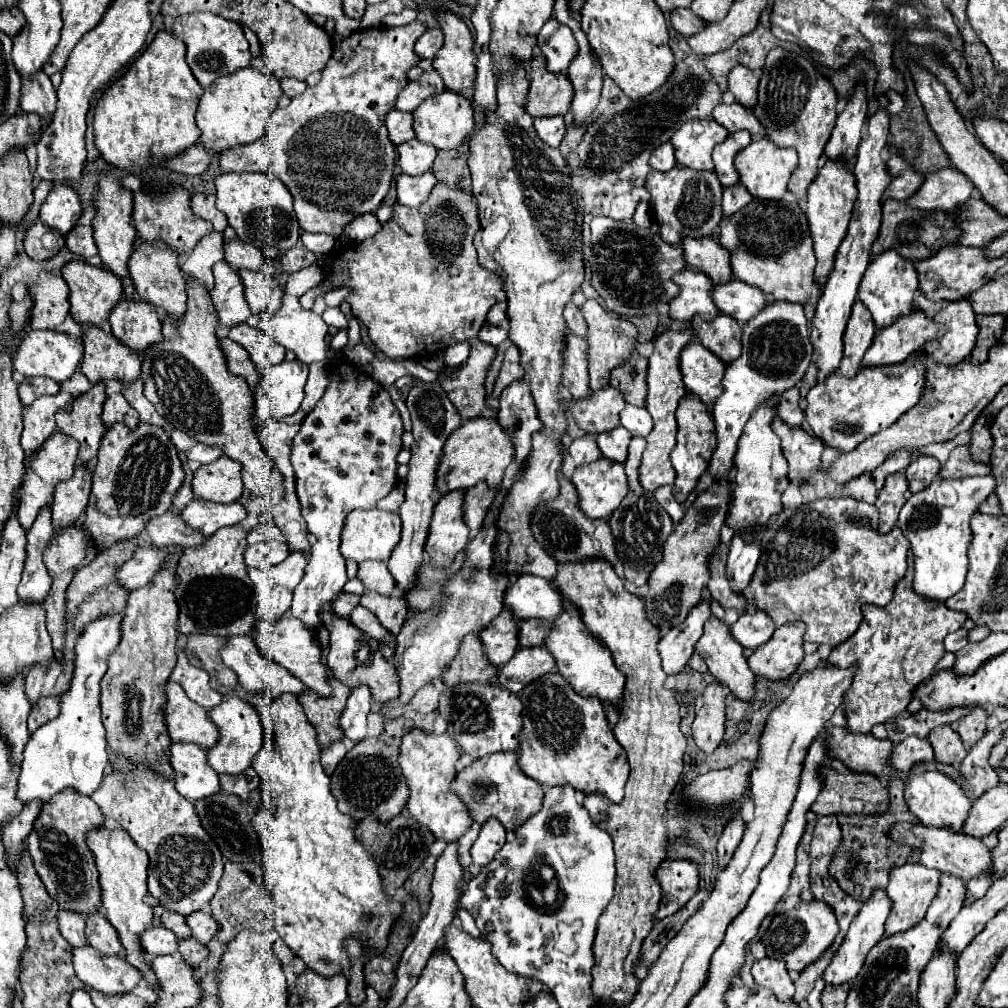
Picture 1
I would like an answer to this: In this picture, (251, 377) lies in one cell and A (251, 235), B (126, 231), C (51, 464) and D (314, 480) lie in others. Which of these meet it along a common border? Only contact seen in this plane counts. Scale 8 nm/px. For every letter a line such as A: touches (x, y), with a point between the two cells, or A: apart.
A: apart
B: apart
C: apart
D: apart

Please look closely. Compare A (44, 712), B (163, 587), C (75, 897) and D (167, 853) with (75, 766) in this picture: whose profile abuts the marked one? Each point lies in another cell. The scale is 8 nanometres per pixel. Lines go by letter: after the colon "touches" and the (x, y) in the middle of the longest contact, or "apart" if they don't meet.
A: touches (50, 719)
B: touches (100, 685)
C: touches (66, 790)
D: touches (102, 781)

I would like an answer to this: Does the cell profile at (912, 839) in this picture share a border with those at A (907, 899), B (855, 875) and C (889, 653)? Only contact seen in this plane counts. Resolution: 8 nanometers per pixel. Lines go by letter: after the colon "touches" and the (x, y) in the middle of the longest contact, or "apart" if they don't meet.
A: touches (930, 868)
B: touches (897, 842)
C: apart

